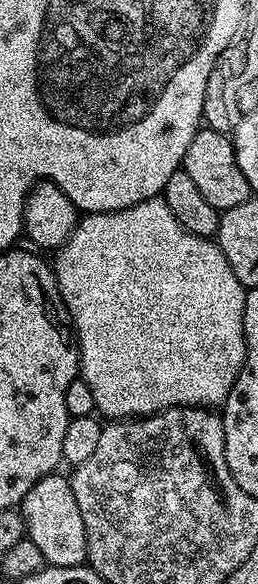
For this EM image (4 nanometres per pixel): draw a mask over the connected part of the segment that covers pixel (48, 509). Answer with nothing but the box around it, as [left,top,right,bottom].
[20,471,88,567]

